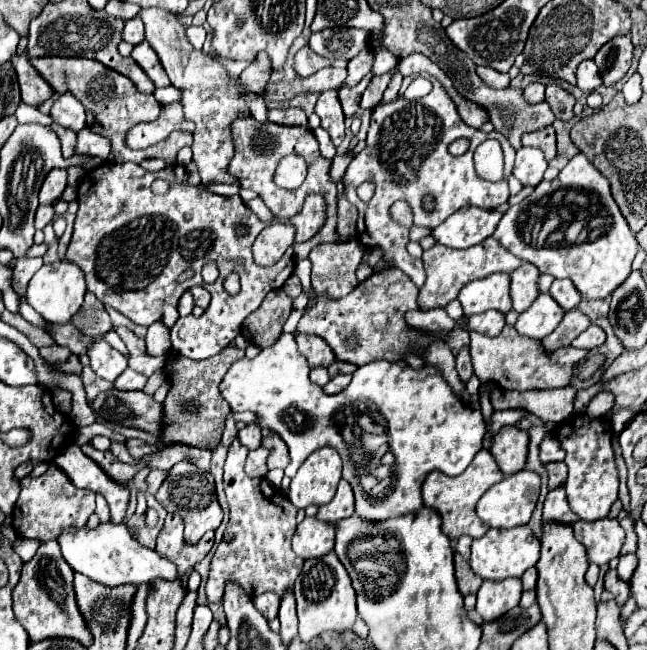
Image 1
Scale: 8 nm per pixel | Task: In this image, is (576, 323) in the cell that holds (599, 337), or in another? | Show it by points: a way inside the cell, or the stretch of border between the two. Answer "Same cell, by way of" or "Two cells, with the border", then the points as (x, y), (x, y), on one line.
Two cells, with the border (571, 346), (571, 343), (579, 335), (581, 335), (581, 333), (583, 333), (583, 331), (585, 331), (587, 327), (590, 327), (592, 324)

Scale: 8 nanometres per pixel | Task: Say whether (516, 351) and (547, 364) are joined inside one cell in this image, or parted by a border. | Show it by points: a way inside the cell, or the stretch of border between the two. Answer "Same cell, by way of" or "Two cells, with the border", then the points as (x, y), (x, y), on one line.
Same cell, by way of (531, 359)

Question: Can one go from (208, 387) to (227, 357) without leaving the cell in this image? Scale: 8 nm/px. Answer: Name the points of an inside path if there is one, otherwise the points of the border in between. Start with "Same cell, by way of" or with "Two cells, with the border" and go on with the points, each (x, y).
Same cell, by way of (209, 368)

